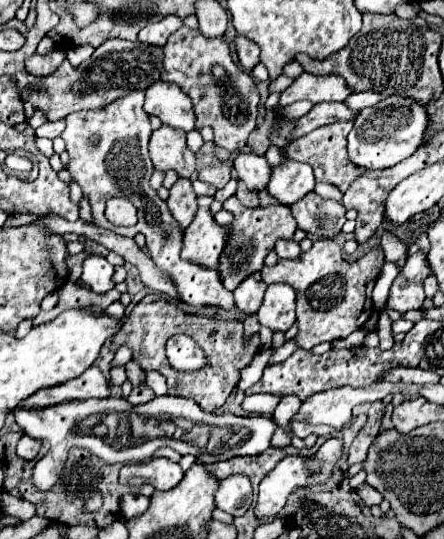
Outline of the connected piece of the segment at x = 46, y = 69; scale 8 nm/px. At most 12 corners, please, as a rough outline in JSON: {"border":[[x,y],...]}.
{"border":[[61,48],[33,54],[25,68],[29,74],[47,76],[65,60]]}

